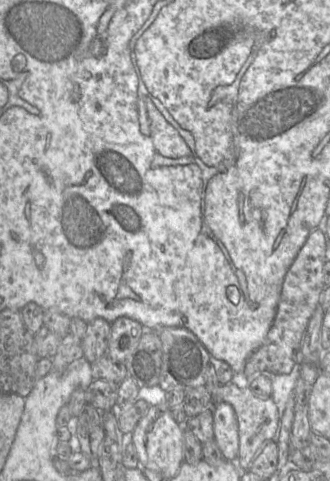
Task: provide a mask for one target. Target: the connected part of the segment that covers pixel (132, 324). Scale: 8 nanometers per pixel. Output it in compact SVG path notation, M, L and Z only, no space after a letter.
M120 316L111 323L111 334L107 355L118 362L124 362L135 349L146 329L138 321Z

